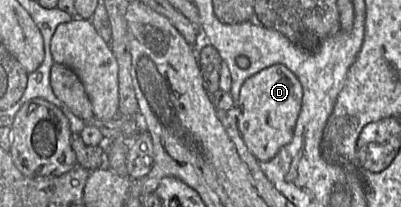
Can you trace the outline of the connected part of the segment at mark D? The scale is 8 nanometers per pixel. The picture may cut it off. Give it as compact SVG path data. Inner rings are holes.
M282 64L267 67L245 80L234 105L237 125L248 150L259 162L271 160L291 141L302 98L303 88L299 79Z

